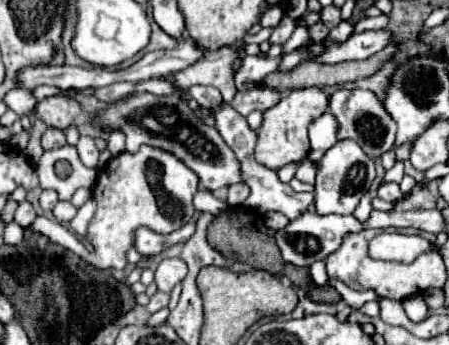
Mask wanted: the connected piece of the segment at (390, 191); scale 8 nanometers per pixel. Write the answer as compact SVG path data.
M390 182L390 184L382 184L382 186L378 188L378 198L382 198L382 200L388 200L388 202L394 202L394 200L402 198L402 192L400 192L398 184Z

